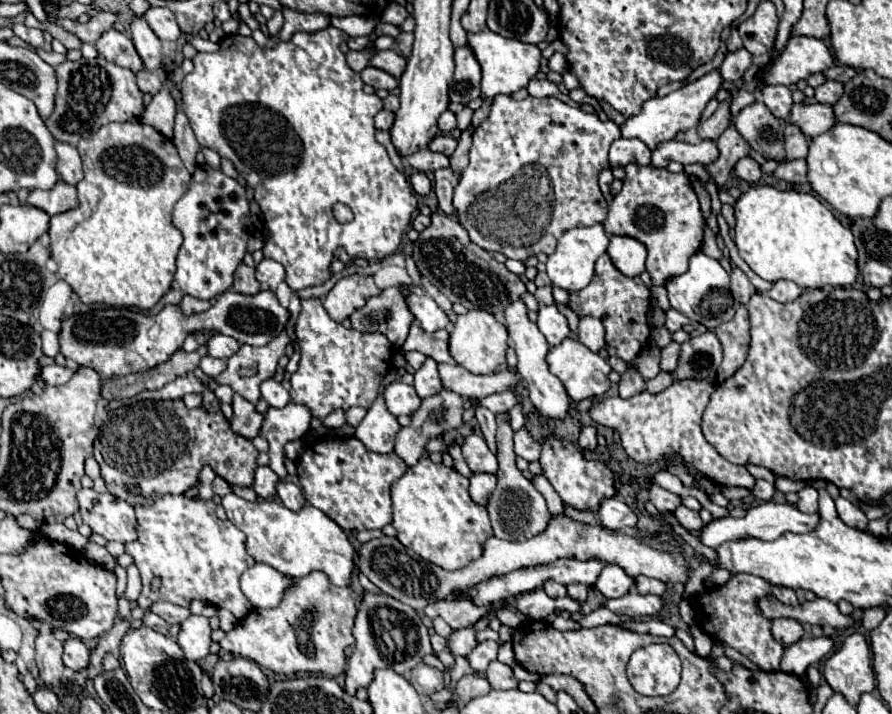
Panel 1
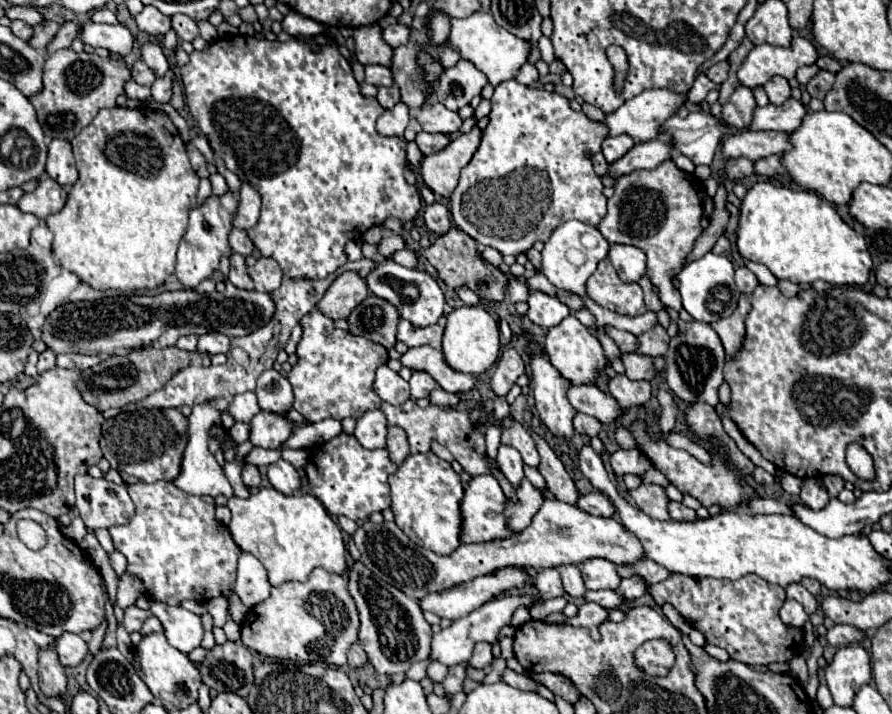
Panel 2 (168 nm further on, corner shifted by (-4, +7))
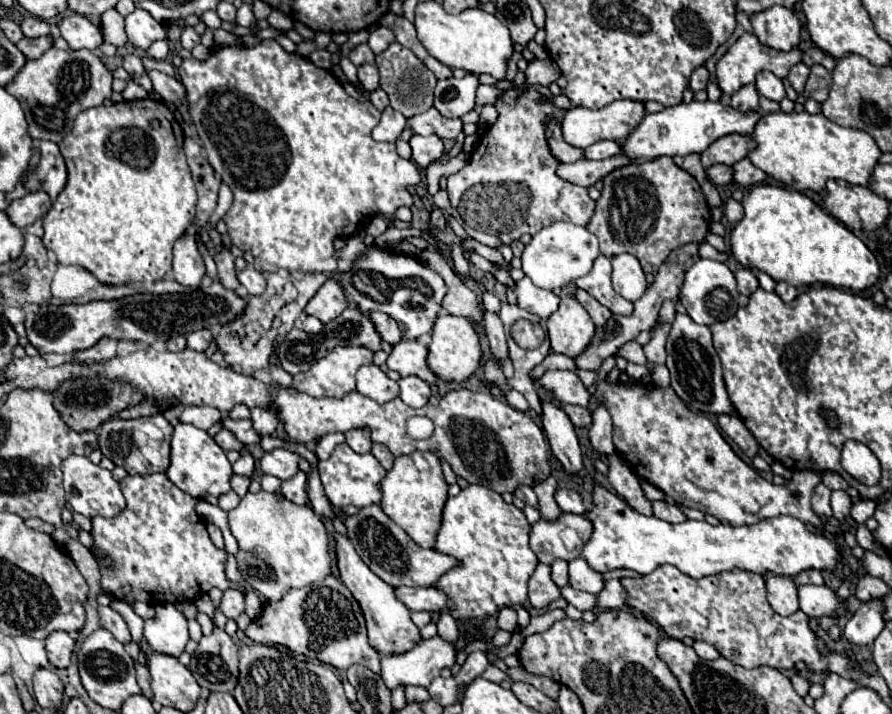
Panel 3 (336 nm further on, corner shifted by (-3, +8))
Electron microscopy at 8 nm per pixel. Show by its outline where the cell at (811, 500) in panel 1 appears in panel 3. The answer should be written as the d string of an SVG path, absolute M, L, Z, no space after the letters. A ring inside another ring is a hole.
M819 483L819 485L815 487L811 505L813 505L813 511L815 511L821 519L833 517L833 511L831 511L831 505L829 505L829 497L831 497L831 489L827 489L823 483Z

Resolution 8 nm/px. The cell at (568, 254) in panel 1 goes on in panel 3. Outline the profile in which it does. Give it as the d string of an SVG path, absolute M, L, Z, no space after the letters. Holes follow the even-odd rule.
M557 221L549 227L543 227L537 235L533 235L531 243L525 245L521 255L523 263L521 269L537 287L557 291L559 287L587 275L597 257L599 257L599 243L593 233L589 233L585 227Z

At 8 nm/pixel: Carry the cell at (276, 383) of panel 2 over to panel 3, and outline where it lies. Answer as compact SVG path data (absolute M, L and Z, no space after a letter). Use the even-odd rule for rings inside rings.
M255 407L255 409L251 409L251 423L253 423L253 429L257 431L257 435L265 437L265 435L273 435L273 431L279 425L279 419L271 409Z

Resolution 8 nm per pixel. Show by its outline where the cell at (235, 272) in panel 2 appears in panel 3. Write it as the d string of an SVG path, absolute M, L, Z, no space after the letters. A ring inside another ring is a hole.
M223 249L221 253L215 253L213 255L215 263L217 263L217 273L219 273L219 283L225 287L225 289L237 289L239 287L239 281L237 281L237 275L235 275L235 257L229 253L229 249Z

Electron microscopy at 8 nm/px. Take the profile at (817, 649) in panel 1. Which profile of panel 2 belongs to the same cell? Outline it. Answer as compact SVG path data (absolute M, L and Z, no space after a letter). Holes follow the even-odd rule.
M834 626L826 632L826 642L832 644L832 646L850 646L850 644L856 644L864 640L864 632L854 628L854 626Z

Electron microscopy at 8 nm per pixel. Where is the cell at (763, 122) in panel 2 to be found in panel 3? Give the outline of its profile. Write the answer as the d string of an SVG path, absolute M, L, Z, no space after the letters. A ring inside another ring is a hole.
M691 101L691 103L679 103L673 107L667 107L657 113L647 113L637 129L633 129L625 141L621 141L621 153L631 159L657 159L663 155L669 157L685 157L689 153L703 153L713 141L717 141L723 135L729 133L741 133L747 135L753 131L753 127L759 121L757 111L737 111L731 105L713 103L713 101Z

